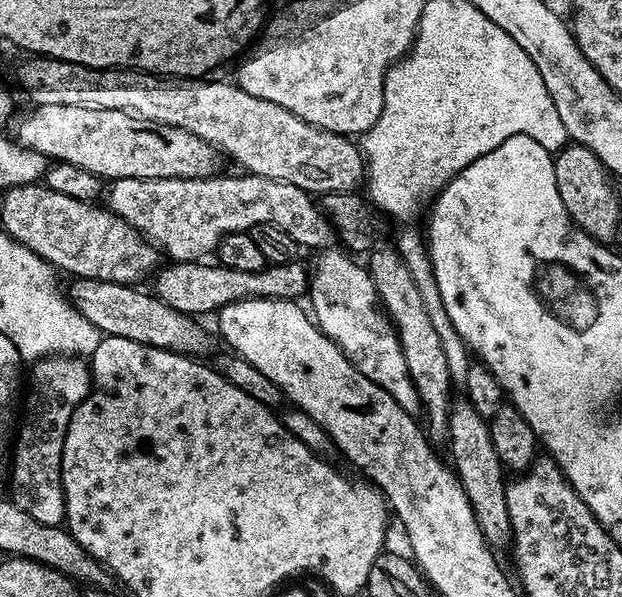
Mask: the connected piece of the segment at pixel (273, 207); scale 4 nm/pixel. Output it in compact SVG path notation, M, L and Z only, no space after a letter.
M245 172L244 177L223 177L217 175L214 177L199 177L198 179L142 179L141 177L117 177L111 182L112 185L107 186L106 197L108 193L108 201L106 201L107 208L111 209L113 213L117 213L122 219L126 219L126 223L130 223L136 230L152 242L165 258L172 261L198 261L207 258L209 255L215 254L216 249L220 246L220 238L230 235L231 233L247 233L254 227L258 227L262 223L270 223L270 227L278 227L281 231L286 231L286 235L290 235L290 239L294 239L294 243L298 243L305 250L319 251L329 248L334 241L334 230L332 222L328 220L328 214L320 208L317 198L313 194L307 193L302 187L294 187L294 183L282 183L278 179L266 179L262 175L254 175L253 173Z

